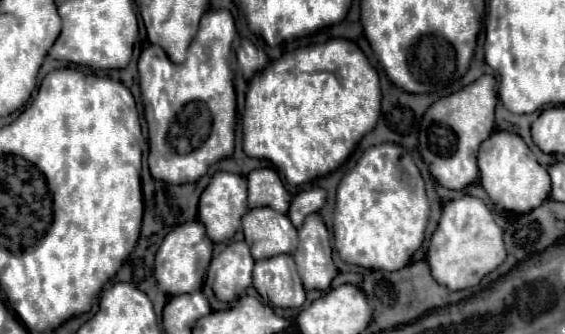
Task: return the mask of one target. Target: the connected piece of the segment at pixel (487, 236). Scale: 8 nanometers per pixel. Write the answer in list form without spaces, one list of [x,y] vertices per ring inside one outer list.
[[[464,195],[444,205],[438,229],[432,235],[426,257],[432,269],[432,277],[440,285],[448,287],[450,291],[474,287],[488,273],[492,273],[504,259],[506,259],[506,249],[502,241],[502,229],[496,225],[492,211],[486,207],[484,201]]]

